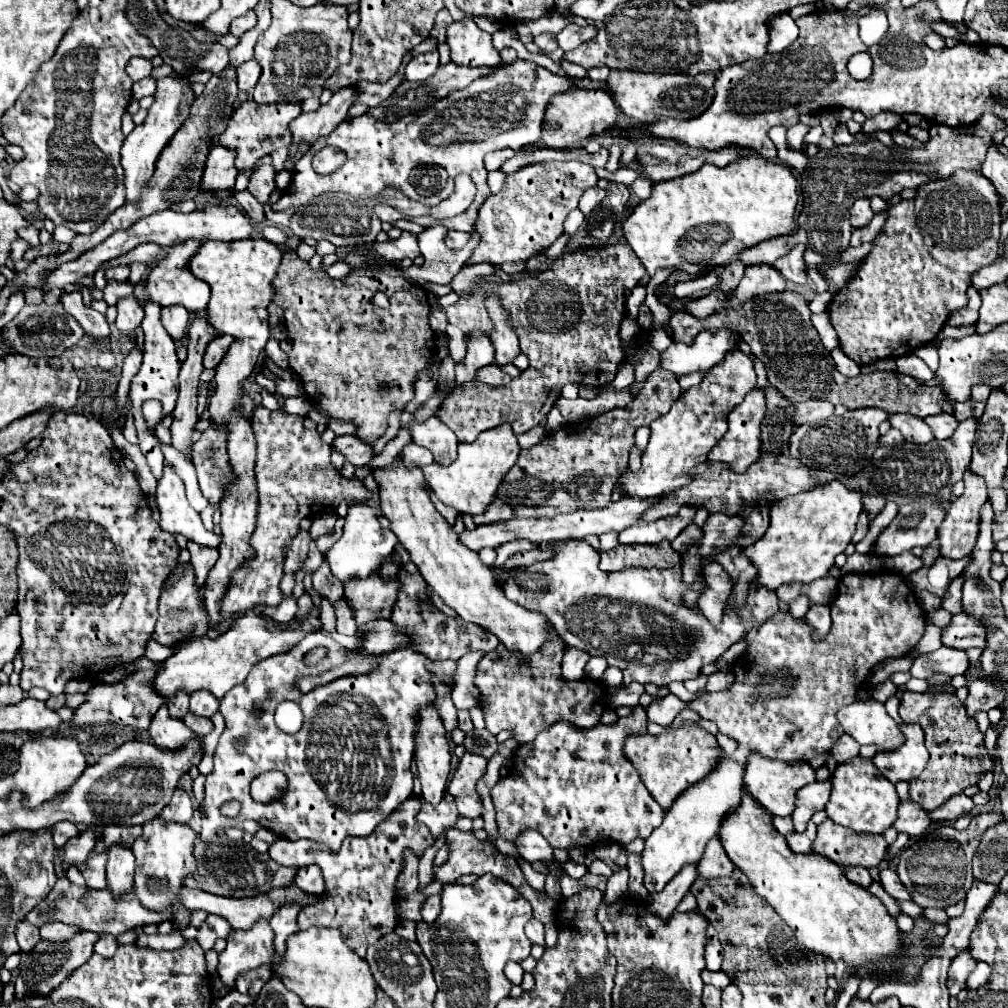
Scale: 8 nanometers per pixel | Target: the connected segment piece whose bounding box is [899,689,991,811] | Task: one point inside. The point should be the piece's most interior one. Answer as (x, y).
(954, 744)

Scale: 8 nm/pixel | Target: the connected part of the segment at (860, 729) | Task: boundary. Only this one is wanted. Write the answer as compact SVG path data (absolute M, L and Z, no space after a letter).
M873 697L841 707L837 719L843 725L843 731L859 745L875 743L881 751L889 751L905 743L899 725L885 711L885 705Z

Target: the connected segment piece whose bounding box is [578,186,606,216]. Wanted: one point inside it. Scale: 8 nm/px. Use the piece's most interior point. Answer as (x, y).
(591, 198)

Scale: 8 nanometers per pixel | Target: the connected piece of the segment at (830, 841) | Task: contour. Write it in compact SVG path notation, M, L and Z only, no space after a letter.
M825 819L817 827L817 837L813 841L813 851L835 861L841 867L861 865L875 867L885 859L887 841L883 835L871 837L865 833L851 833L841 825L835 825L831 819Z

